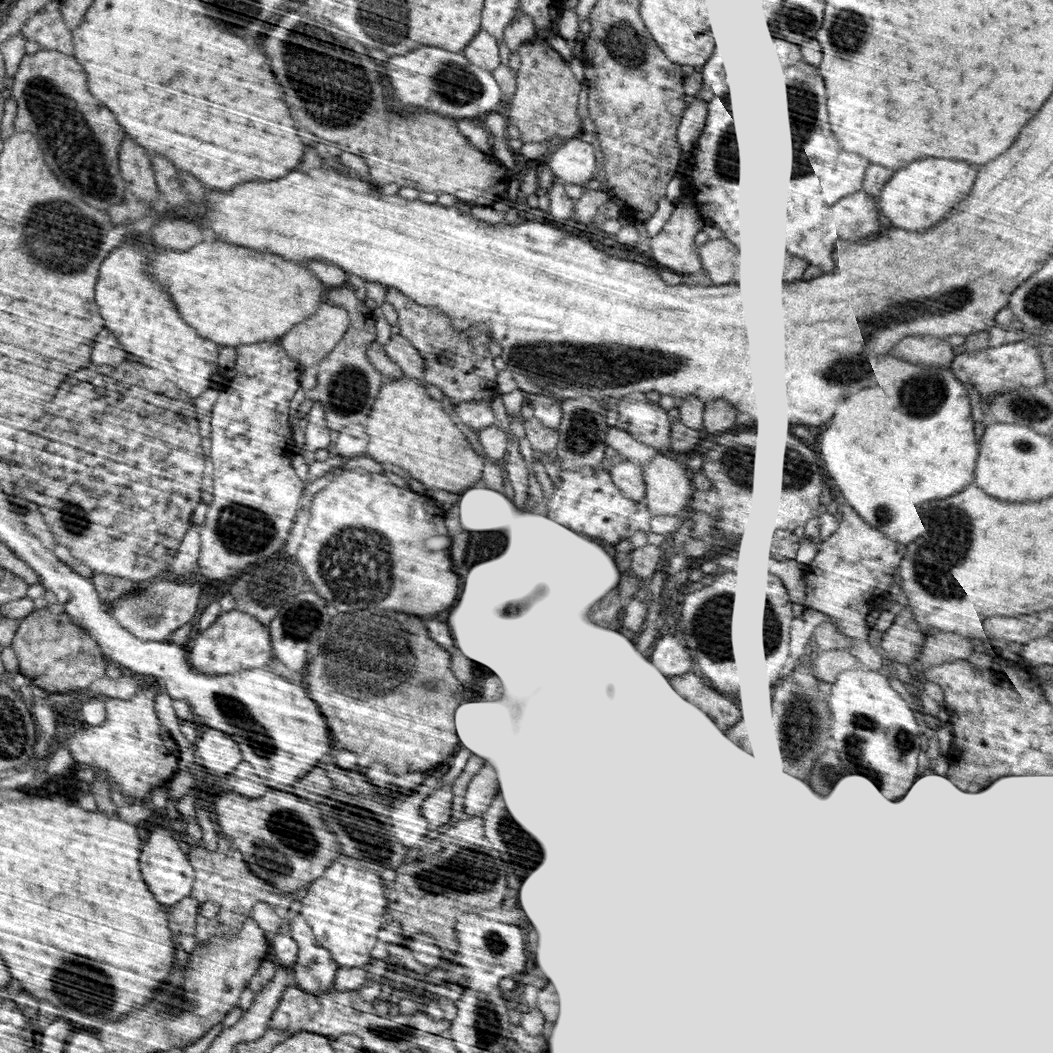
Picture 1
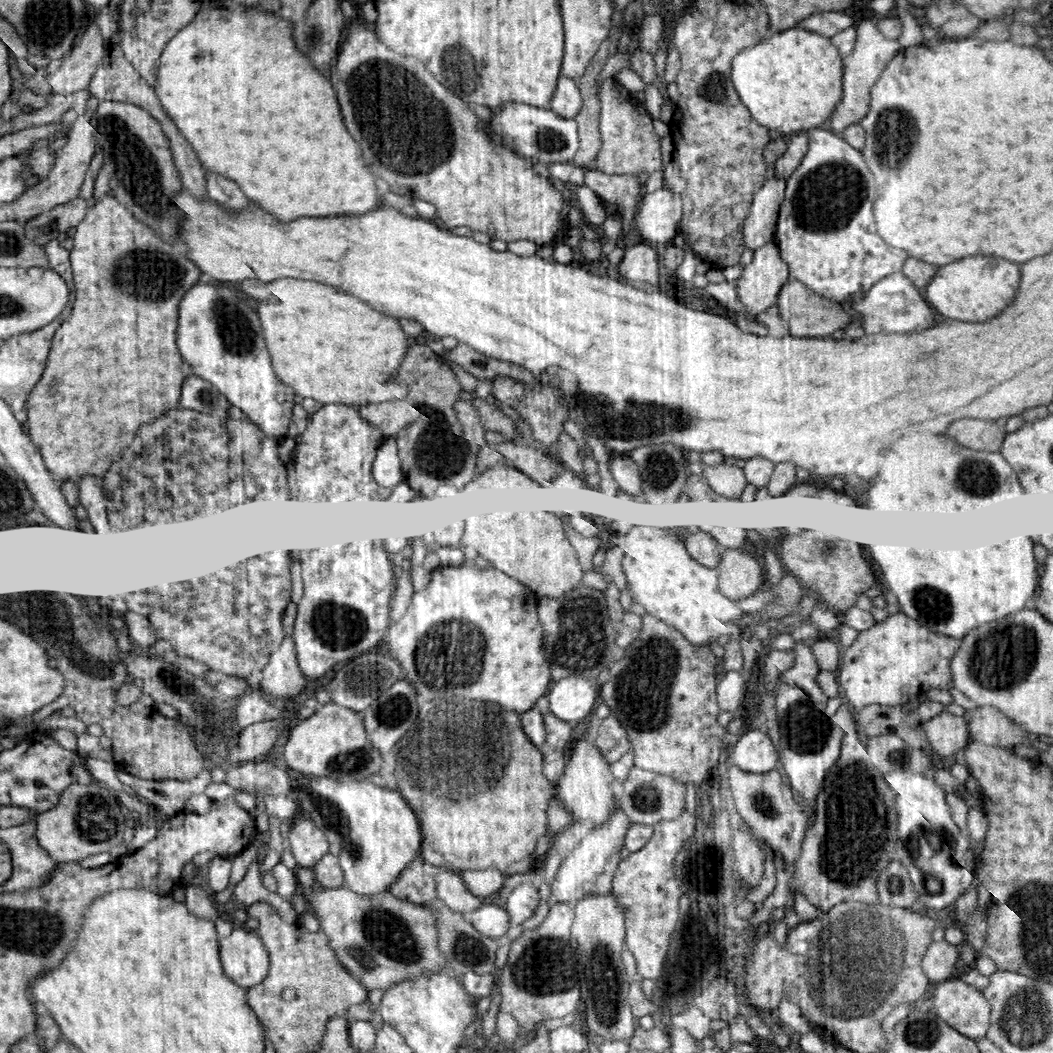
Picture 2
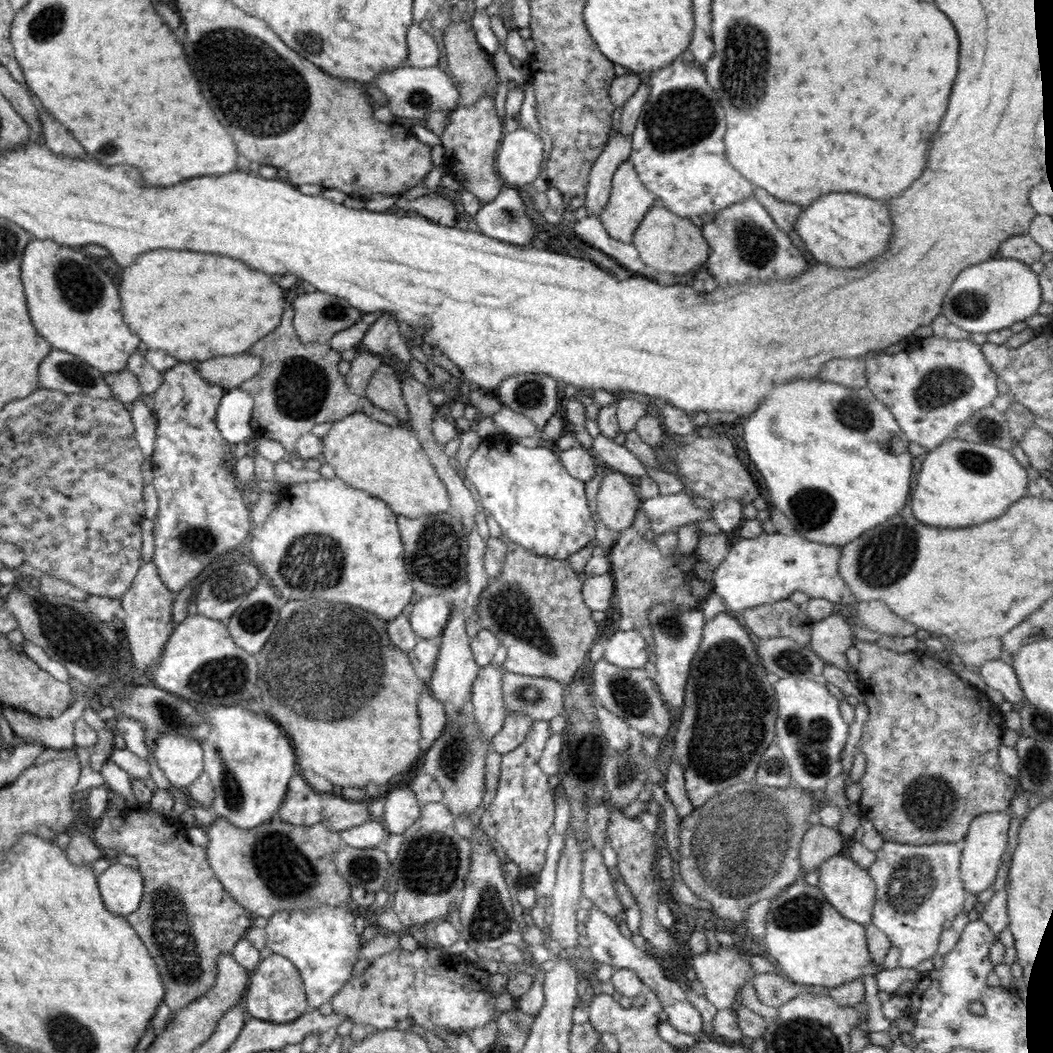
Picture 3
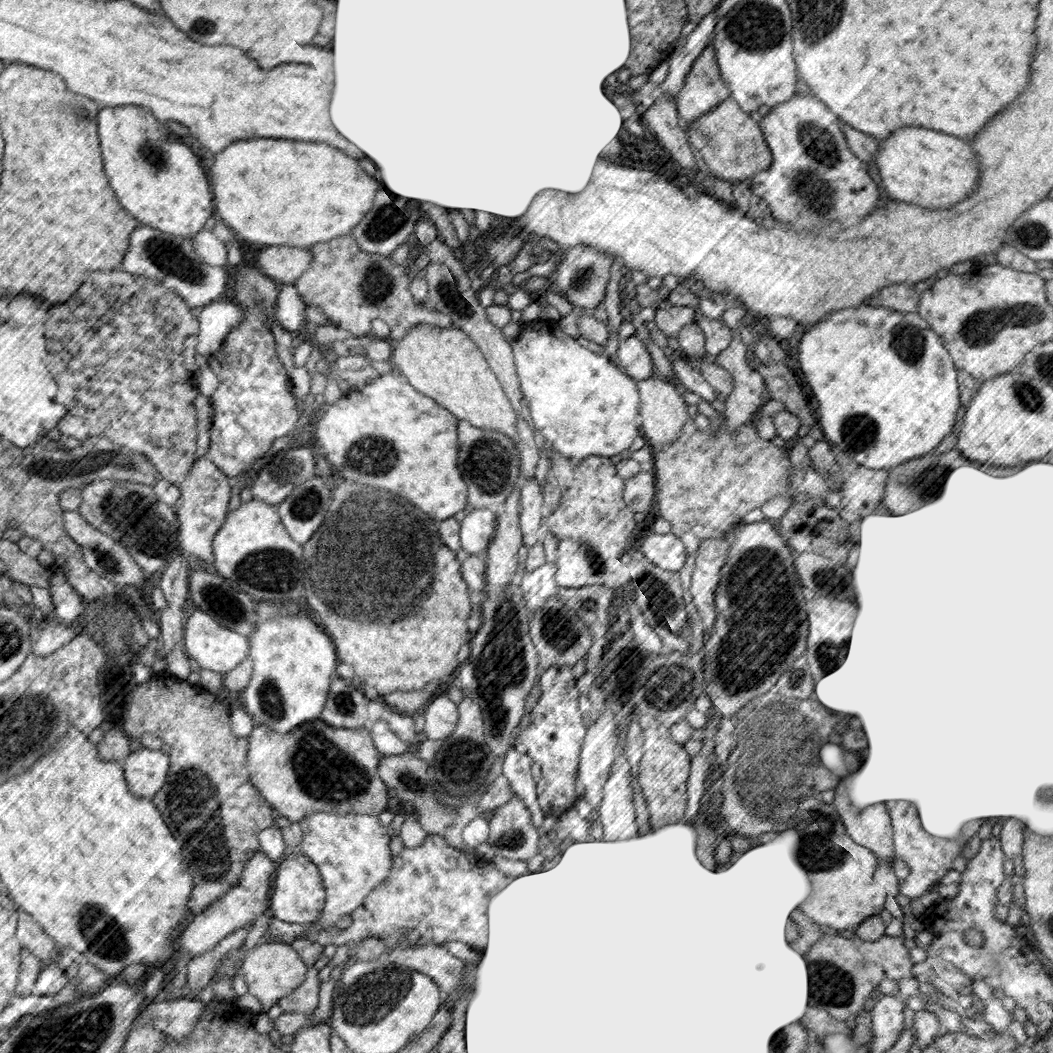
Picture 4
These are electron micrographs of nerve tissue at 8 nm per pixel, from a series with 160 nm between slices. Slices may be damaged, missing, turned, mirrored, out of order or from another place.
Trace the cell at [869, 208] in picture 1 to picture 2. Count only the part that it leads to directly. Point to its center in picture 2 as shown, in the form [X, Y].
[894, 306]

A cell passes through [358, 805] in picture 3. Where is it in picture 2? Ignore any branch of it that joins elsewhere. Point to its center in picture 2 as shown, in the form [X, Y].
[452, 891]

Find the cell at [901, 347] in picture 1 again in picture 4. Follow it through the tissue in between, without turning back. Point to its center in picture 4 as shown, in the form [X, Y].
[904, 298]

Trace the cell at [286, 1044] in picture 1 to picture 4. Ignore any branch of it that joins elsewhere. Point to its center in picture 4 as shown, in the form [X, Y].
[272, 970]

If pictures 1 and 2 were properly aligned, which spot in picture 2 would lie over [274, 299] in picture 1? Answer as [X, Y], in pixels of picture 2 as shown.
[341, 344]

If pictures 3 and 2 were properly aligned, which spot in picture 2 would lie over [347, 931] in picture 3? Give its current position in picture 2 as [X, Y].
[467, 1020]

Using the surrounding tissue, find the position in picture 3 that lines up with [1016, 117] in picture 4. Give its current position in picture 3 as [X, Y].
[947, 186]

